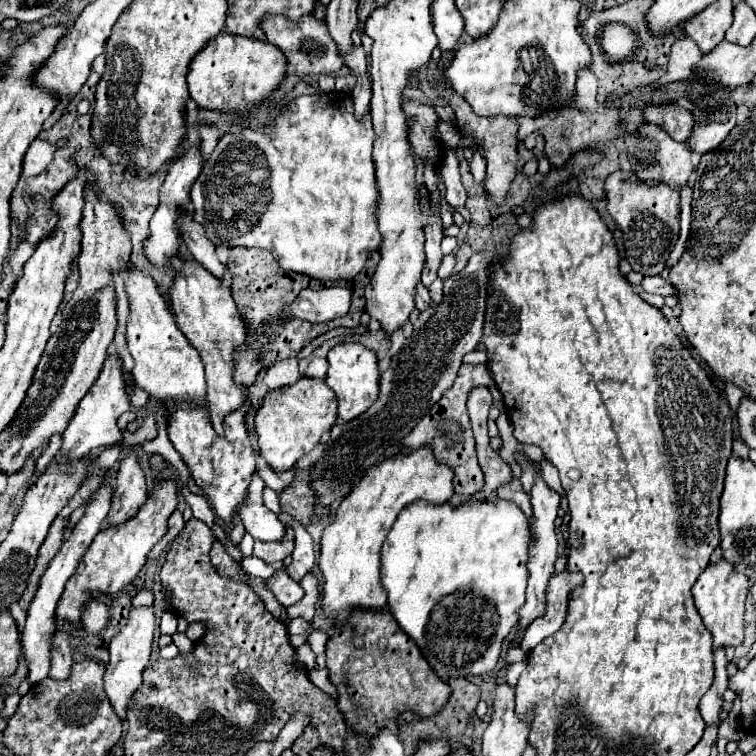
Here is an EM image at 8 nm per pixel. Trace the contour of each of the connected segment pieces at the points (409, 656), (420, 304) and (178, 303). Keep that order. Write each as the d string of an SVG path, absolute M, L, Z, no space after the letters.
M355 610L353 616L349 616L345 622L343 630L331 636L327 642L327 668L329 680L337 688L337 708L341 710L347 728L367 740L377 736L387 726L387 720L397 720L405 712L417 714L421 718L431 718L441 712L441 708L451 698L451 688L433 674L417 644L413 644L413 640L401 632L389 610Z
M419 284L419 288L417 288L417 310L427 310L431 306L431 296L429 296L429 290L423 286L423 284Z
M183 262L183 270L179 272L173 288L171 288L171 308L177 316L177 326L189 340L189 344L199 352L203 366L205 366L205 378L207 378L207 396L209 396L209 414L211 424L219 436L223 436L223 418L239 410L249 394L251 386L239 384L233 380L235 374L235 354L245 350L245 324L237 312L237 304L231 296L231 290L223 286L221 280L217 280L213 274L209 274L201 264Z

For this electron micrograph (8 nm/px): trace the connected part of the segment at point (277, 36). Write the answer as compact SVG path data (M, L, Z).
M311 14L303 16L299 24L293 24L283 16L269 16L261 20L261 28L265 30L269 44L277 46L285 54L289 66L297 72L299 78L309 74L335 74L343 68L343 60L337 56L337 46L333 44L333 38L329 36L325 22L317 20Z

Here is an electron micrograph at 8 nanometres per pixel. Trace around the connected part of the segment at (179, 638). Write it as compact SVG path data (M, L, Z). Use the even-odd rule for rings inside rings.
M175 632L175 634L173 634L173 644L179 648L179 654L181 654L181 656L187 656L187 654L193 650L193 646L195 646L195 644L193 644L185 634L181 634L181 632Z

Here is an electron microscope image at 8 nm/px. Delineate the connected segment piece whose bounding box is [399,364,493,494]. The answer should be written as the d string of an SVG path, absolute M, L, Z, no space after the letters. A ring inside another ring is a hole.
M463 364L459 368L453 388L449 388L449 392L445 392L445 396L427 412L425 420L421 420L421 424L417 424L417 428L413 428L413 432L409 436L405 436L405 440L401 440L401 446L399 446L399 450L419 450L423 446L431 446L437 462L441 462L453 470L455 494L473 494L485 486L485 476L483 476L483 472L477 464L477 456L475 456L475 438L473 438L471 420L469 420L465 402L473 388L491 386L491 384L493 384L493 378L491 378L487 364Z

